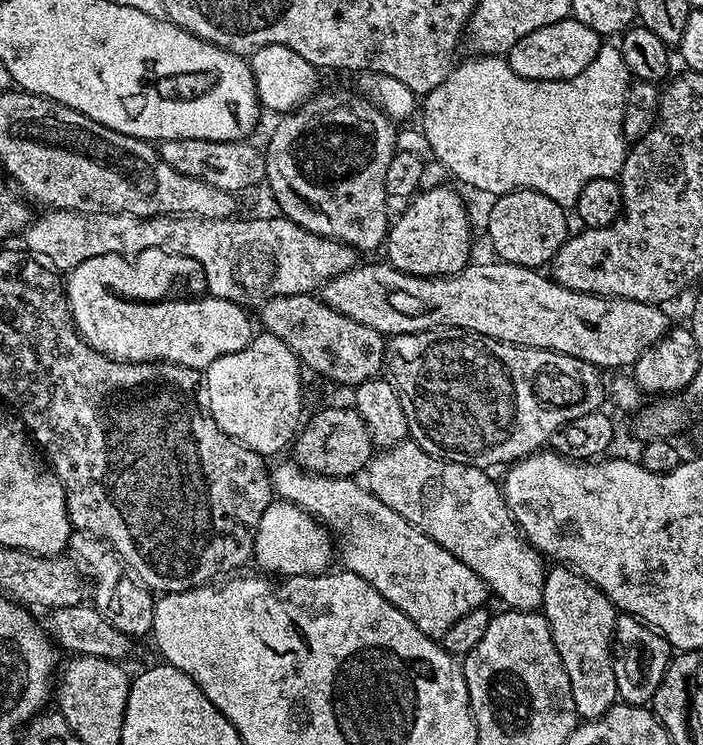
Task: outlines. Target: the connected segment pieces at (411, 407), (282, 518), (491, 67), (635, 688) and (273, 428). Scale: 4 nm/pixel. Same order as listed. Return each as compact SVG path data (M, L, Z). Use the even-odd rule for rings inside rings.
M431 328L429 332L407 332L401 336L391 337L386 344L386 372L396 388L398 398L402 402L402 410L406 414L406 422L408 423L408 435L411 439L416 441L419 448L426 450L426 454L438 457L439 460L449 460L451 464L469 464L475 468L482 468L485 470L492 470L492 467L494 467L495 464L504 464L503 466L511 465L513 462L521 460L523 456L530 456L533 452L541 451L541 449L549 443L549 436L552 435L552 432L558 430L558 426L562 426L574 418L582 418L582 414L584 413L601 411L603 404L600 403L602 403L603 400L606 400L606 384L603 384L603 382L600 381L600 375L602 375L601 369L592 365L590 362L579 360L573 356L567 356L566 354L542 350L541 348L523 348L517 344L503 344L501 340L495 340L494 338L483 336L477 332L467 332L461 328Z
M277 499L262 514L260 524L256 528L256 547L254 549L254 564L257 564L259 571L264 574L271 574L276 578L285 576L319 576L329 571L328 564L334 560L334 537L316 517L298 507L296 504L289 504L288 501Z
M612 42L601 43L598 54L582 74L574 74L574 78L565 80L531 80L522 78L510 70L507 59L500 54L480 54L475 57L477 60L468 60L465 64L457 63L447 78L439 86L423 97L422 112L424 108L424 124L422 131L428 143L429 153L454 176L457 176L464 184L477 188L480 192L489 192L489 197L495 198L513 192L519 188L538 190L546 194L546 198L554 198L565 210L575 205L578 194L582 194L582 186L586 182L594 182L594 178L617 179L624 165L624 153L626 141L624 139L624 109L628 107L628 89L630 87L630 73L626 66L626 58L622 58L619 47Z
M617 615L612 657L617 697L626 704L651 705L658 686L662 686L662 678L666 678L673 655L672 643L655 628L643 624L636 616Z
M261 331L234 354L222 354L210 362L202 376L203 391L208 391L206 411L212 421L230 438L271 458L291 445L302 424L304 376L300 359L278 338ZM301 372L301 373L300 373Z

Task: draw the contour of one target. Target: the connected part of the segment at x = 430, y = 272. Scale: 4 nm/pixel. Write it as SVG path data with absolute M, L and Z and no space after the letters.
M428 188L416 193L407 201L404 213L391 221L386 237L387 263L415 276L453 276L468 267L472 252L472 224L468 221L468 208L464 200L452 188Z

